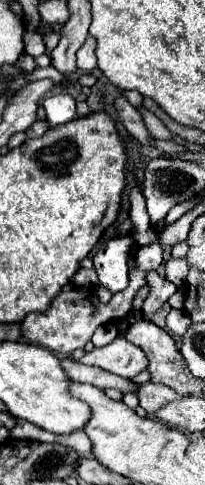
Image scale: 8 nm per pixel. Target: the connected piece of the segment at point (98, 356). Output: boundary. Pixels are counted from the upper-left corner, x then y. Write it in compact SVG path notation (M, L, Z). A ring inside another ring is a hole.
M126 328L118 332L116 340L112 340L102 348L94 348L86 352L78 362L88 366L98 366L122 378L134 378L138 372L142 372L148 366L148 358L140 346L124 338L124 332Z

